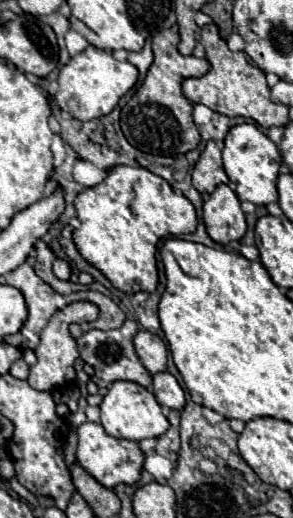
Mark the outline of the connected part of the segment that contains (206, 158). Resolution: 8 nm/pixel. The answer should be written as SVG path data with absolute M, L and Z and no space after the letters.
M210 140L202 150L200 160L196 162L192 172L192 182L200 194L210 194L218 184L230 182L222 166L222 150L216 146L214 140Z

